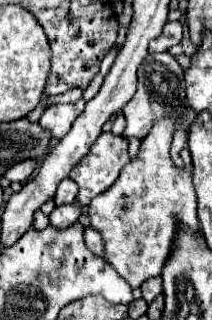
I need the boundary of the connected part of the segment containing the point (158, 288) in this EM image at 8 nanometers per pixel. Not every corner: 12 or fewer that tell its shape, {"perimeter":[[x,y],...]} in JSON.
{"perimeter":[[148,278],[140,290],[142,298],[150,304],[162,294],[162,280]]}

